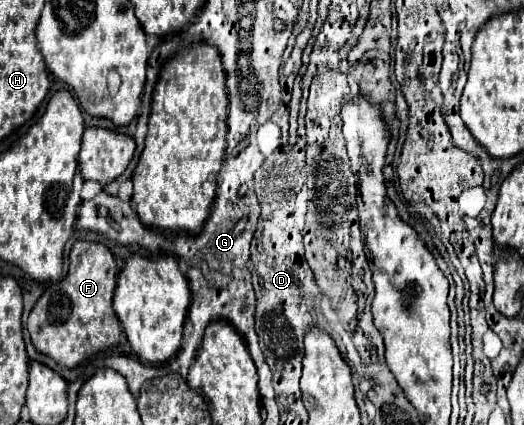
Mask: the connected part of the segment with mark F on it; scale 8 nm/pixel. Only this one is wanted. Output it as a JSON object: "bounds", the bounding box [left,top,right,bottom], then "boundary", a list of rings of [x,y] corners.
{"bounds":[27,242,121,368],"boundary":[[[75,242],[69,254],[69,272],[59,290],[43,292],[29,314],[27,330],[33,346],[61,366],[73,368],[87,356],[119,344],[121,324],[111,306],[117,274],[119,266],[105,244]]]}

